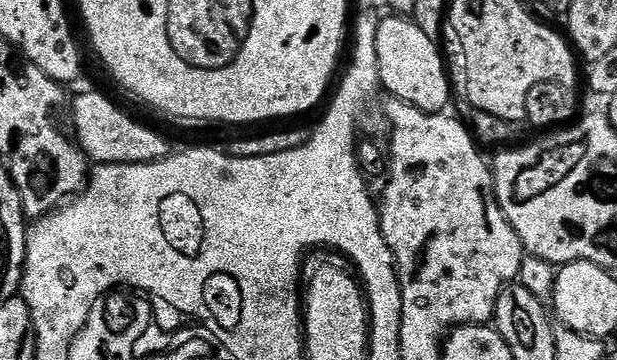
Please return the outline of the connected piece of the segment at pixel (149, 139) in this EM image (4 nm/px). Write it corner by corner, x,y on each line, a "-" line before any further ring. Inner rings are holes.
81,93
72,98
73,129
75,140
82,153
97,165
138,165
162,161
170,156
169,141
161,133
156,133
149,125
136,121
129,113
124,113
115,102
101,93

